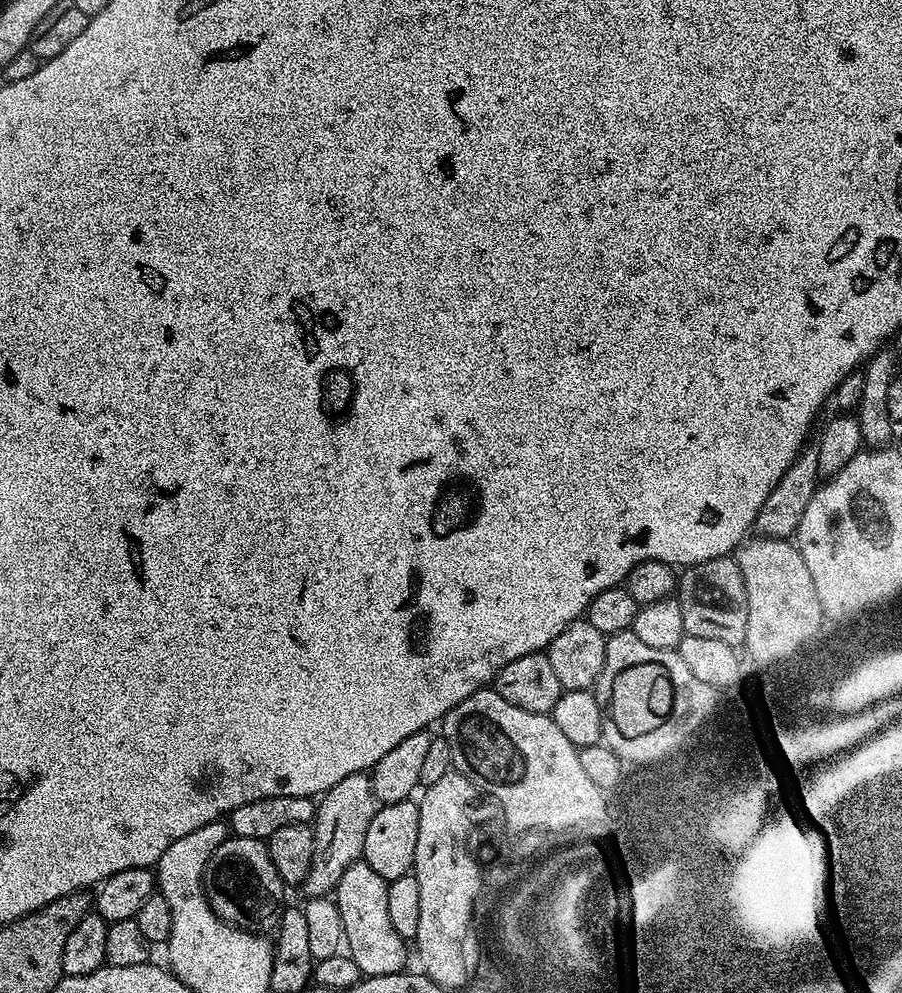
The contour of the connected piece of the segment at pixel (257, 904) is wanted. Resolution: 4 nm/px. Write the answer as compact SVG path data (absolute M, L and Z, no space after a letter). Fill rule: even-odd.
M229 835L228 840L214 850L210 862L204 867L204 892L208 896L208 905L228 924L240 928L243 932L271 933L279 925L280 913L286 904L284 891L286 885L278 870L274 870L274 862L270 862L268 845L258 838Z

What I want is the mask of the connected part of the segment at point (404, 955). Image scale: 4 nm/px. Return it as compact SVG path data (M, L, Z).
M357 862L342 874L338 882L334 899L344 927L344 944L347 955L354 962L364 976L377 976L378 974L394 974L405 971L410 956L409 945L400 937L390 920L390 902L388 901L389 881L383 880L370 866Z

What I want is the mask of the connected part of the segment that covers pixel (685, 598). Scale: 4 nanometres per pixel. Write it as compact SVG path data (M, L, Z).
M731 555L719 556L685 567L678 576L678 599L682 606L682 620L687 635L726 642L726 646L735 649L744 644L750 610L739 559Z

